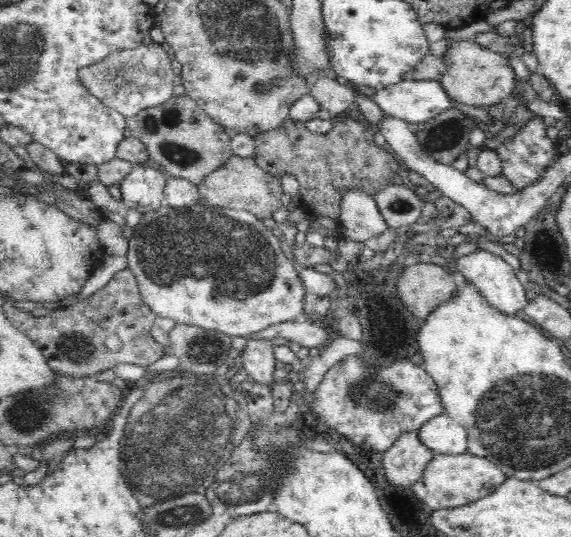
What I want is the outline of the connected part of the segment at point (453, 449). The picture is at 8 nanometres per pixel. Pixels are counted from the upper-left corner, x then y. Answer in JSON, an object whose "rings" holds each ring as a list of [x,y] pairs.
{"rings":[[[439,414],[429,419],[419,430],[419,440],[433,454],[460,455],[469,447],[467,430],[447,414]]]}

